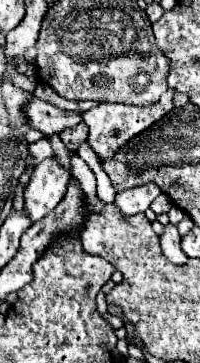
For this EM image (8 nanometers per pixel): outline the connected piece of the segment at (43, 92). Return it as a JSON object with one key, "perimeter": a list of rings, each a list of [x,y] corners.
{"perimeter":[[[39,83],[34,91],[34,96],[42,99],[43,101],[47,101],[58,108],[73,111],[80,115],[83,114],[83,111],[79,108],[76,102],[60,97],[49,85]]]}

